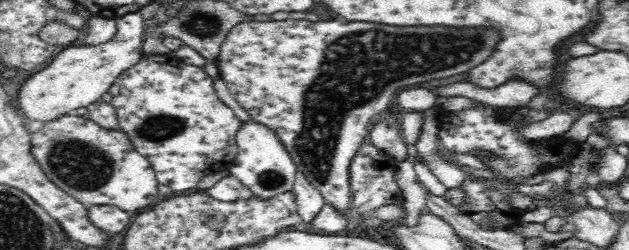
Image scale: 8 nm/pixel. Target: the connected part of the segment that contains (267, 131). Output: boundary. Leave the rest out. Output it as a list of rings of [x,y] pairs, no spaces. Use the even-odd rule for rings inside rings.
[[[254,120],[243,121],[235,134],[235,142],[237,154],[228,173],[235,175],[247,188],[250,188],[253,195],[269,198],[292,190],[298,168],[274,130]]]

